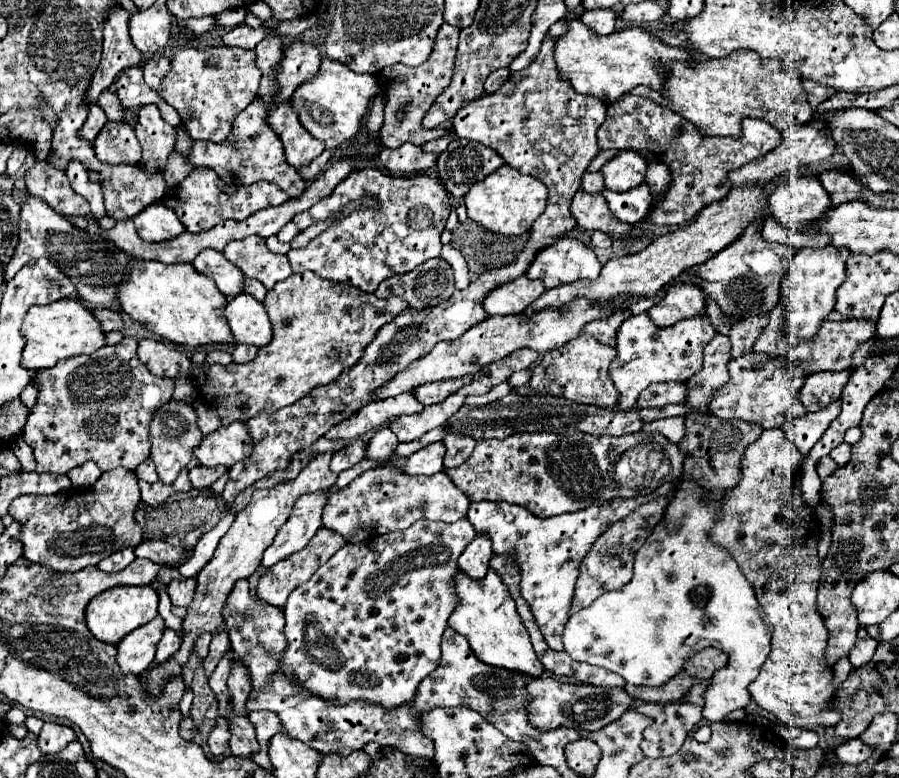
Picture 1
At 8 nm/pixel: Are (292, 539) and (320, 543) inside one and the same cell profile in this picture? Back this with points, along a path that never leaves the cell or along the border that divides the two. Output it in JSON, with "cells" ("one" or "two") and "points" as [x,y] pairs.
{"cells":"two","points":[[277,562],[282,562],[285,558],[290,558],[293,554],[303,550],[311,541],[311,538],[315,536],[317,530],[322,527]]}

